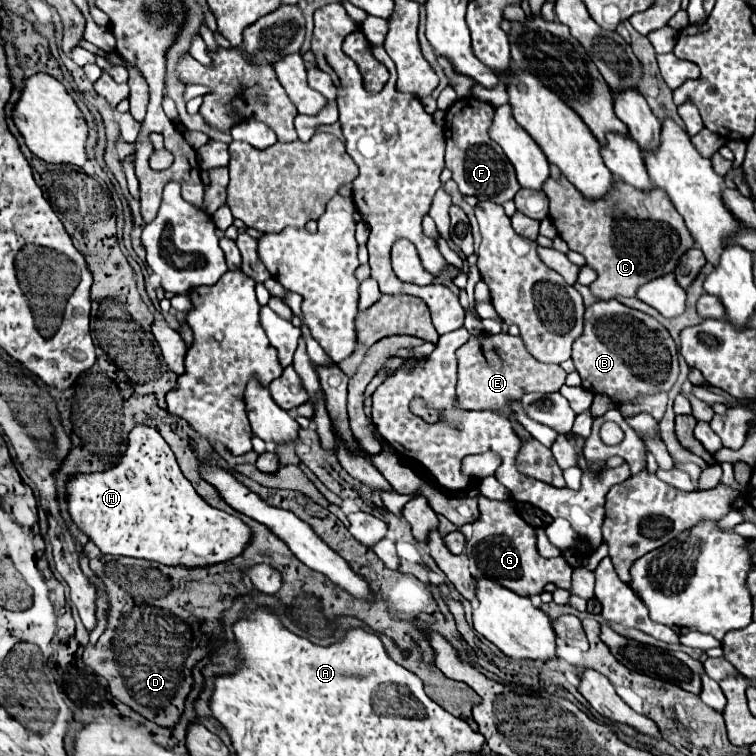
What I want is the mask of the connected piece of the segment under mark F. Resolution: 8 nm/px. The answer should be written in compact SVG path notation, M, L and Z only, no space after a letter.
M476 98L456 100L446 114L446 168L452 170L452 178L458 184L462 194L472 194L478 200L490 200L496 204L504 204L512 200L520 190L514 168L502 148L490 138L488 130L492 126L494 106L488 102L480 102Z

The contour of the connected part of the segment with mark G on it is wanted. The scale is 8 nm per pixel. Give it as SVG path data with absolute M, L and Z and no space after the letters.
M478 496L480 516L474 520L474 534L466 544L466 556L470 558L470 572L476 580L488 578L504 588L520 594L534 596L542 594L548 582L554 582L558 588L570 588L572 566L560 555L555 558L542 558L536 548L536 530L526 524L510 502L490 500L486 496Z

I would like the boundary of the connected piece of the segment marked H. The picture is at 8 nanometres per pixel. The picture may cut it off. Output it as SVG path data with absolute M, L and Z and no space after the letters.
M136 426L128 440L128 450L124 452L118 466L106 472L68 476L66 498L72 522L104 554L146 558L168 566L208 566L238 556L250 540L248 526L242 520L232 520L232 514L212 508L204 498L198 496L192 484L184 478L174 452L158 434L158 430L150 426Z

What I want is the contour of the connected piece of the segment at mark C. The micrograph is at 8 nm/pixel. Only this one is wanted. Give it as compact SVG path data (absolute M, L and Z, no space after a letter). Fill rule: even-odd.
M562 176L560 180L548 178L542 190L550 200L550 220L556 226L558 236L570 250L580 252L586 258L586 264L598 274L598 278L590 284L590 292L598 300L636 296L638 286L674 272L680 256L694 246L682 216L660 188L642 192L630 184L618 182L606 198L586 200ZM638 222L644 224L644 232L628 232L630 228L634 230L634 224Z

